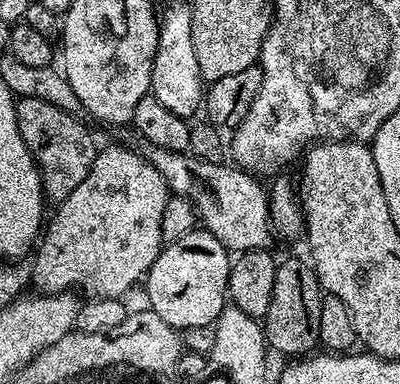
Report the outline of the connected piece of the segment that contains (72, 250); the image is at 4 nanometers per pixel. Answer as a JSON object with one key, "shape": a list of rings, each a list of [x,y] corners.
{"shape":[[[119,144],[104,152],[103,149],[96,151],[93,166],[89,174],[85,174],[85,182],[81,182],[69,198],[62,200],[52,220],[50,217],[45,235],[34,249],[35,261],[29,264],[30,283],[36,284],[39,287],[36,289],[43,294],[63,294],[83,283],[84,290],[88,292],[86,295],[91,298],[126,297],[126,292],[146,277],[147,271],[159,257],[159,249],[164,247],[161,214],[165,214],[168,195],[165,176],[158,173],[146,155],[138,156],[133,149],[122,148]]]}

